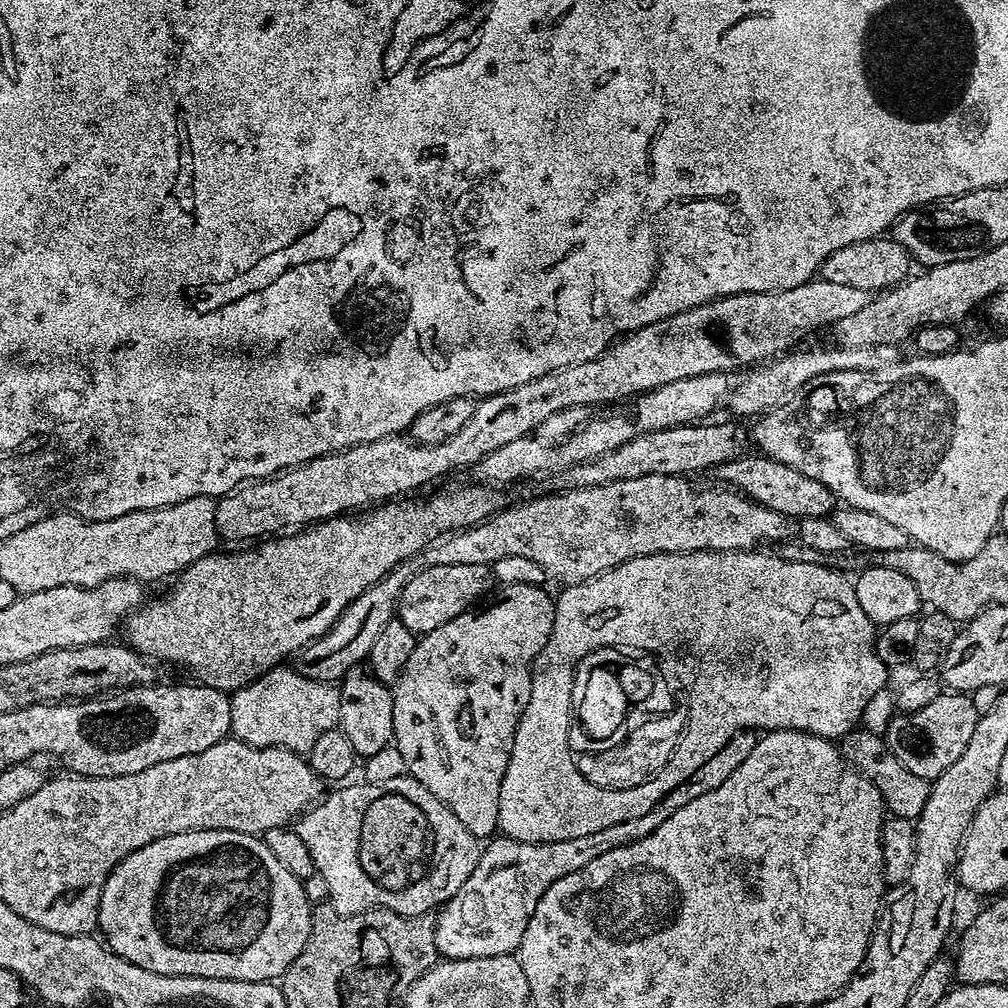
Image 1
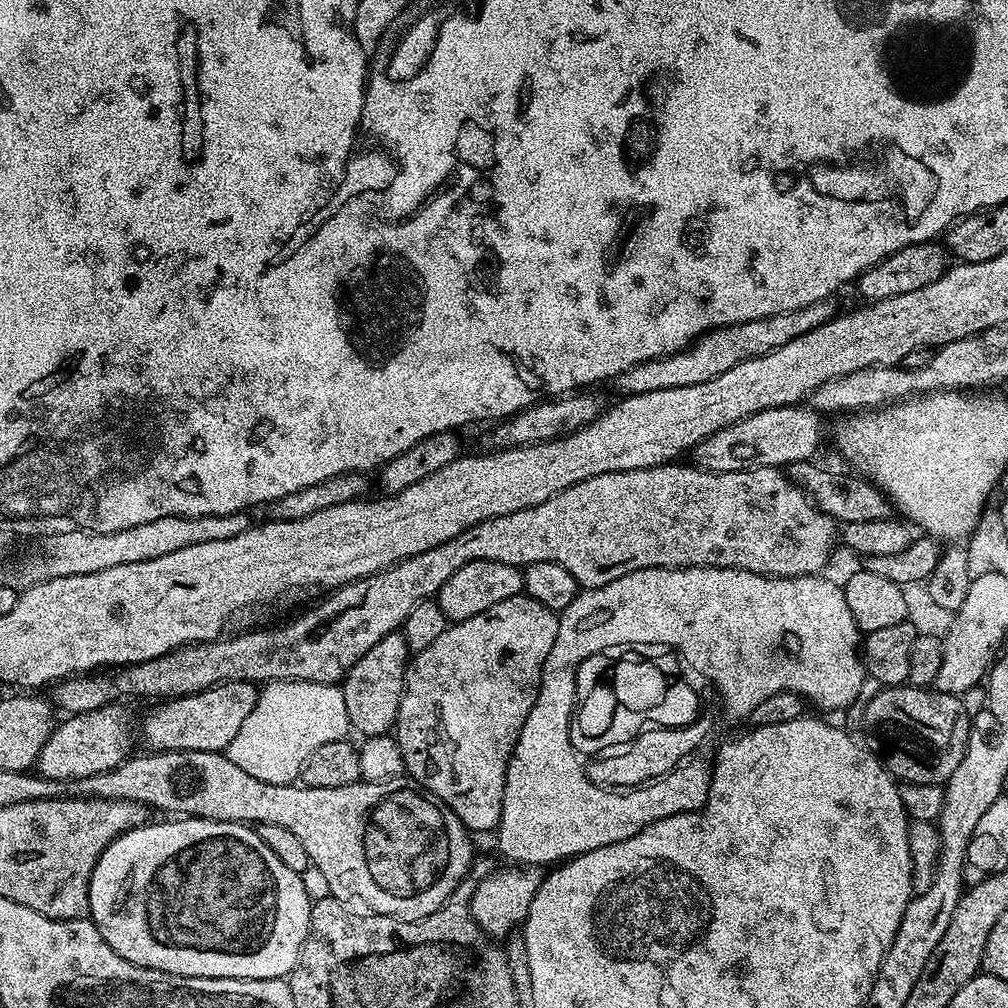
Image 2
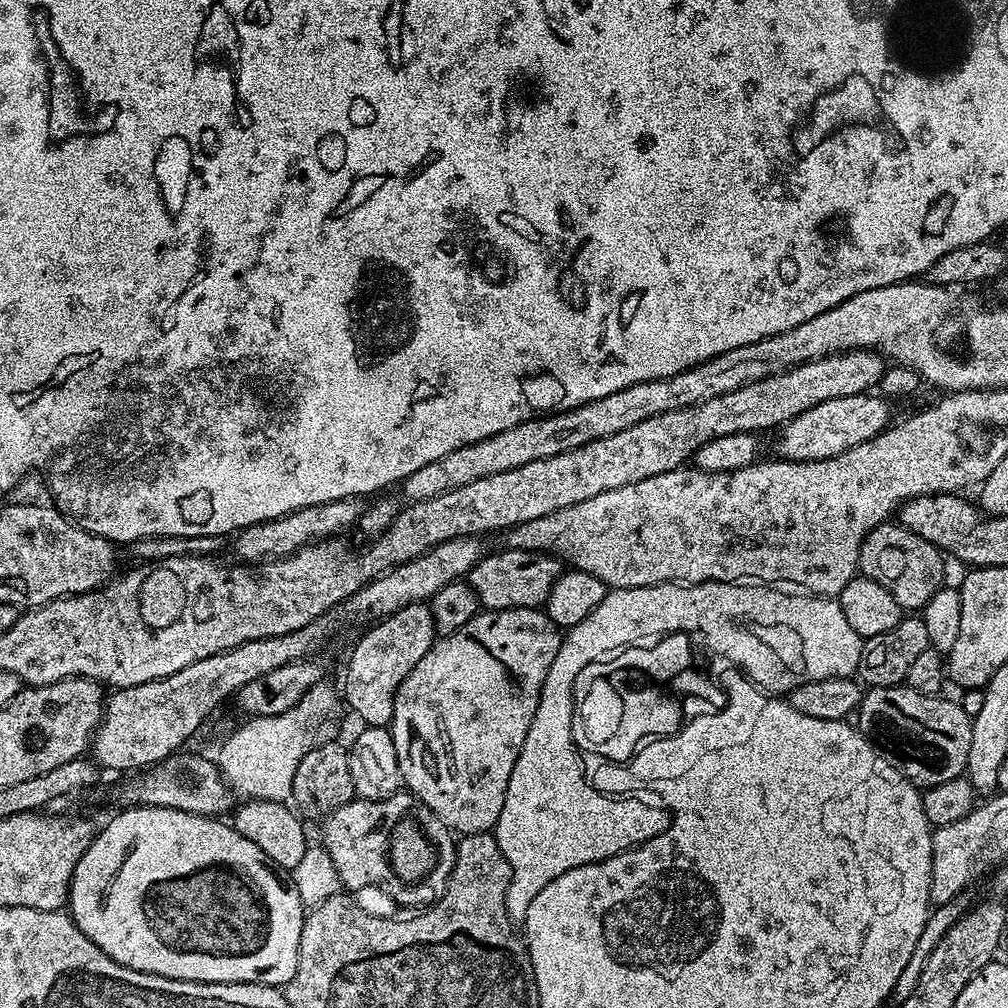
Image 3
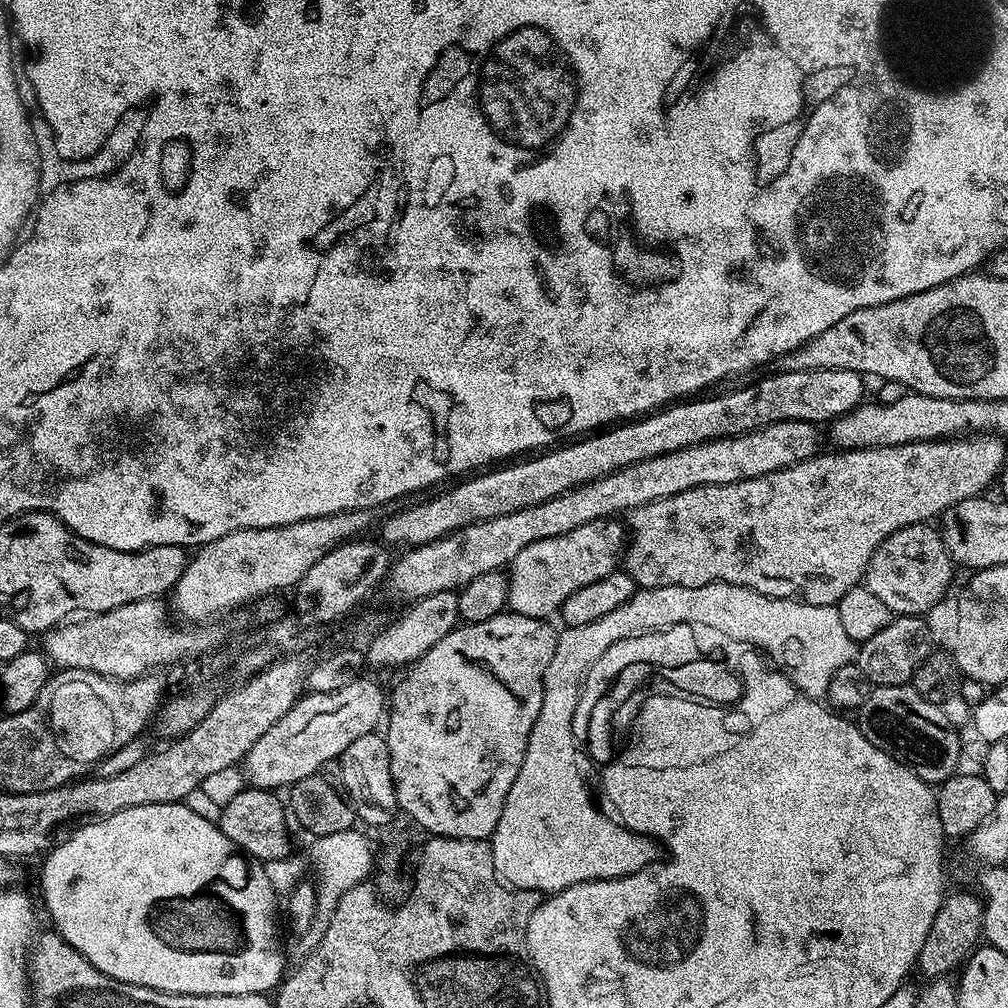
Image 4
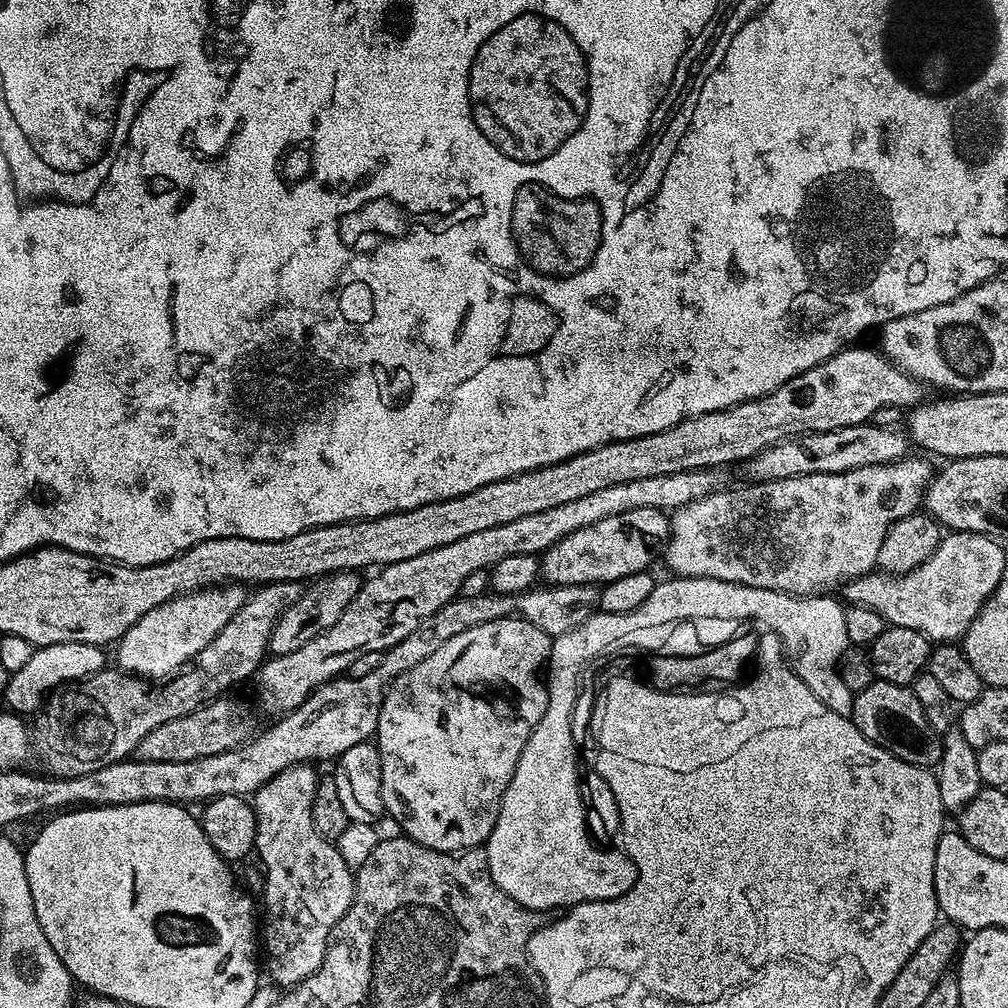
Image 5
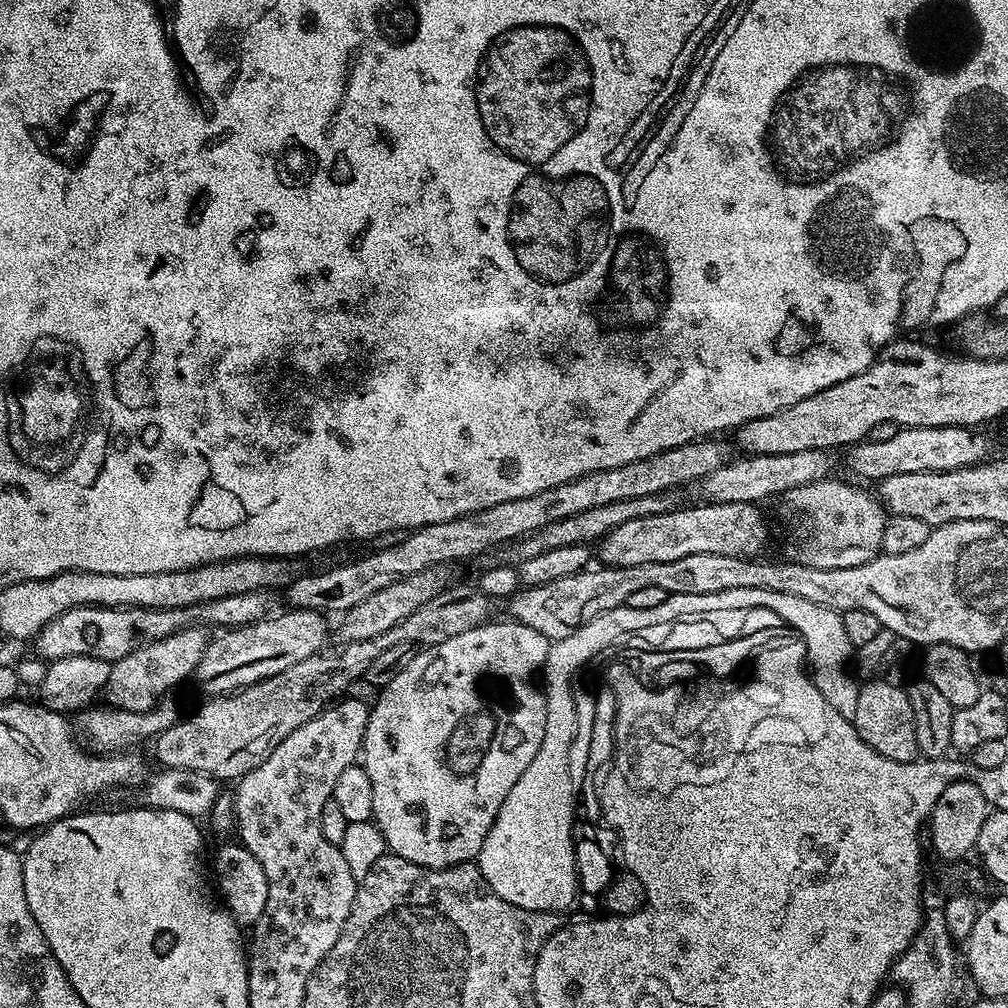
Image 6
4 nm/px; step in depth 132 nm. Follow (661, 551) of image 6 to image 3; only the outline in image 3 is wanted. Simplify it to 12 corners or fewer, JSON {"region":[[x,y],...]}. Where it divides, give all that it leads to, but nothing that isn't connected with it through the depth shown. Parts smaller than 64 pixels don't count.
{"region":[[546,552],[485,554],[467,583],[485,609],[540,608],[562,571]]}

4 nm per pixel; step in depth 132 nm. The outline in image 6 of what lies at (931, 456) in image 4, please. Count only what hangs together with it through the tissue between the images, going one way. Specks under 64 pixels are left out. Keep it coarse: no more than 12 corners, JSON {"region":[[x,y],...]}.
{"region":[[859,483],[779,497],[787,559],[822,570],[881,555],[889,513]]}

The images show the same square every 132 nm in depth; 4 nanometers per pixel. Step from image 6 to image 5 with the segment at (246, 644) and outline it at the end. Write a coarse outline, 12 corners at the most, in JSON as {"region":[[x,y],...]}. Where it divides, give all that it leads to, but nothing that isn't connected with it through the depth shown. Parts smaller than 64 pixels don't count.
{"region":[[355,571],[317,576],[270,634],[272,656],[330,630],[360,593]]}

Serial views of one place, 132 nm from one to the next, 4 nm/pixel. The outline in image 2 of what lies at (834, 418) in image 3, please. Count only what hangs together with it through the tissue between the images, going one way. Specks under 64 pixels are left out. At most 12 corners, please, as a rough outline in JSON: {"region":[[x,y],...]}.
{"region":[[787,404],[698,442],[708,472],[812,460],[821,413]]}

